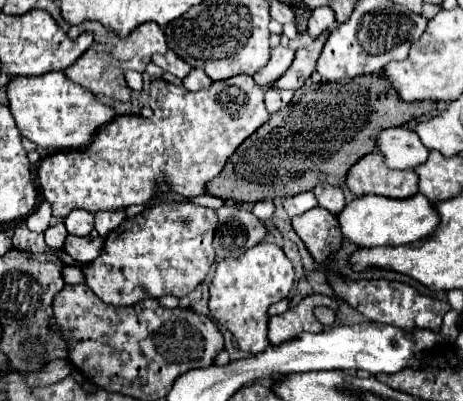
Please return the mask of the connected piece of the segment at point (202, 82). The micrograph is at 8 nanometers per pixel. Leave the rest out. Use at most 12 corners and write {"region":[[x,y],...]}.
{"region":[[194,68],[184,78],[186,90],[202,90],[212,84],[204,70]]}

